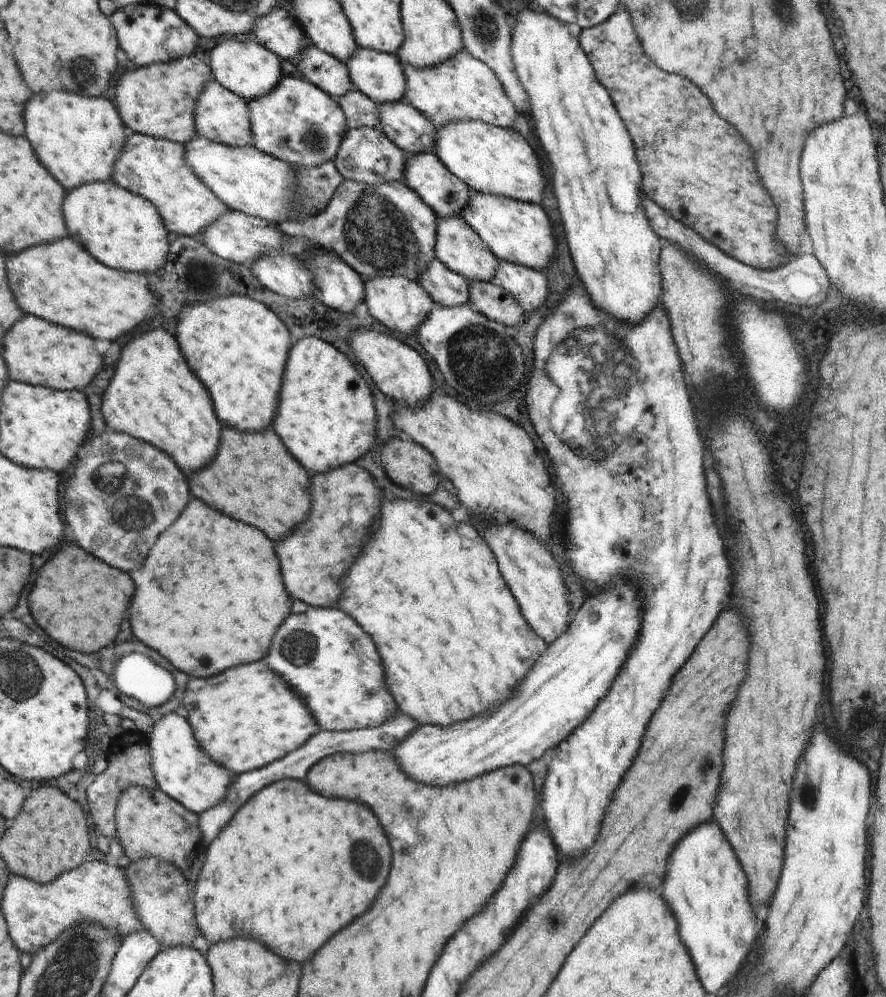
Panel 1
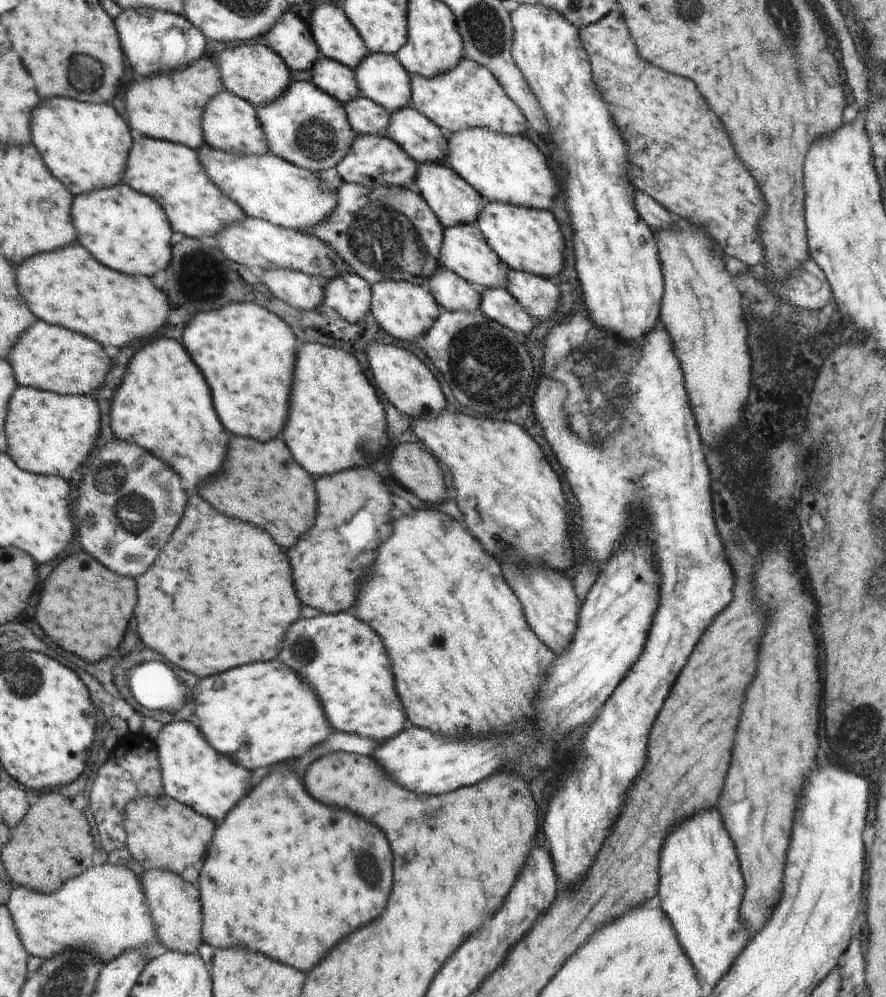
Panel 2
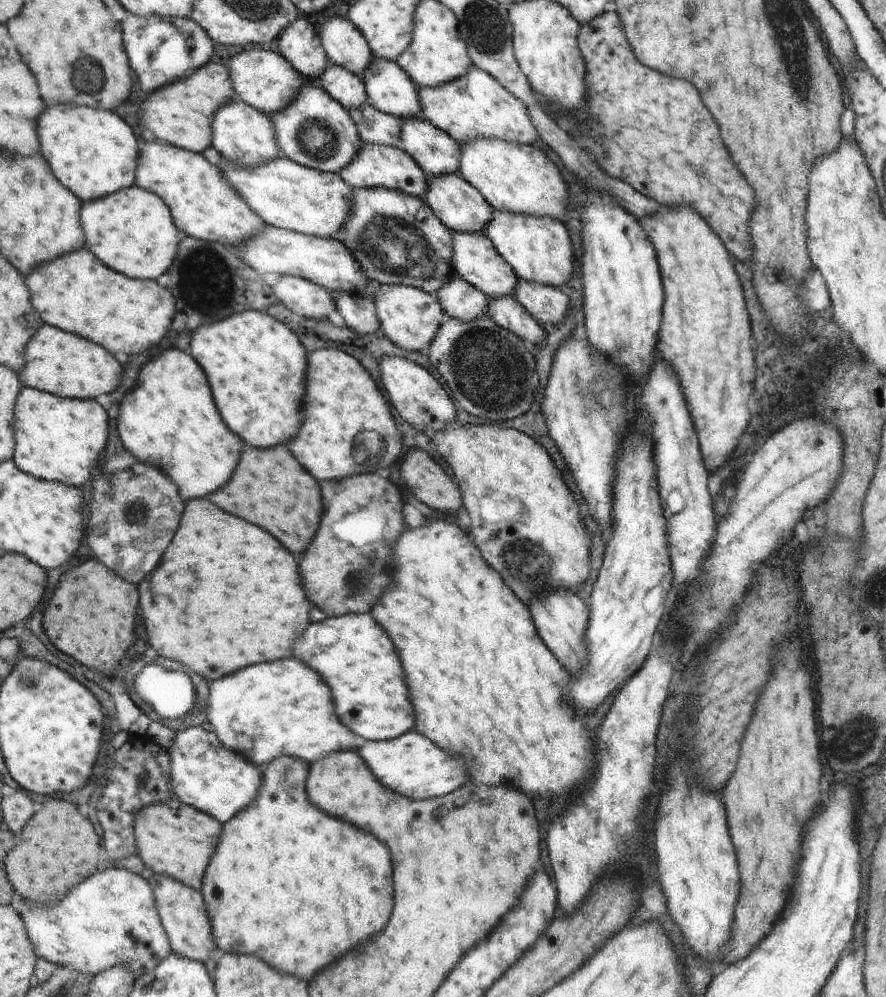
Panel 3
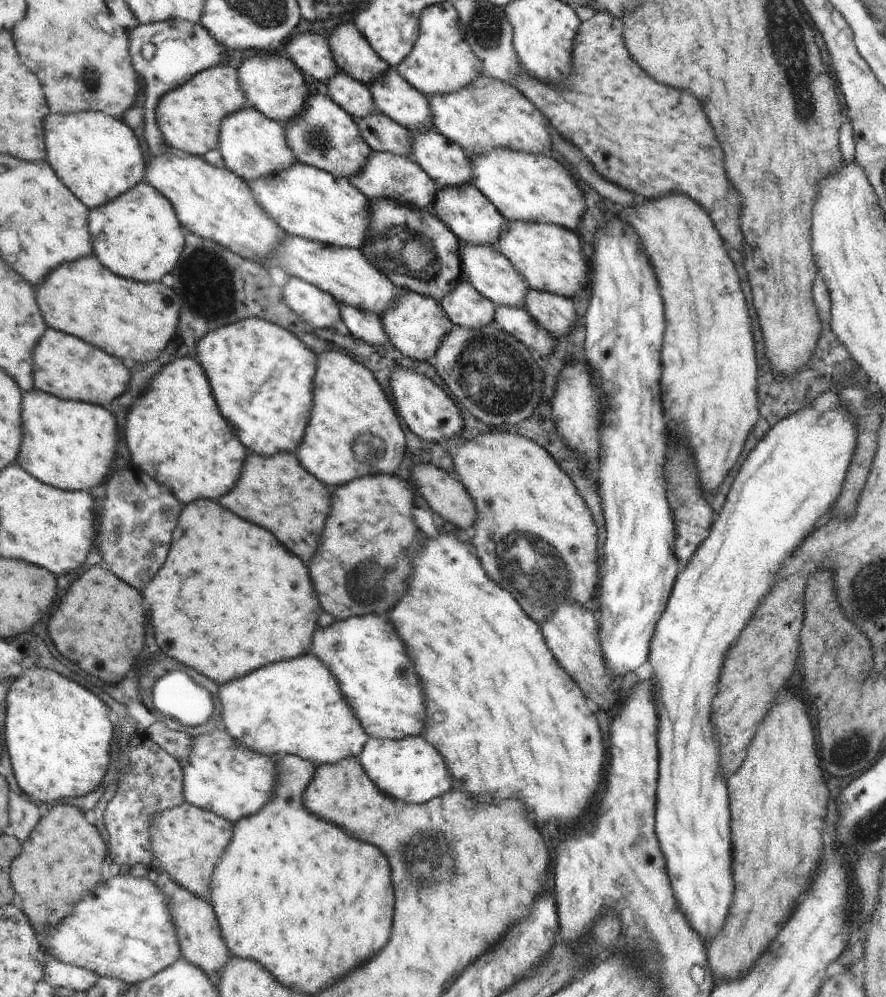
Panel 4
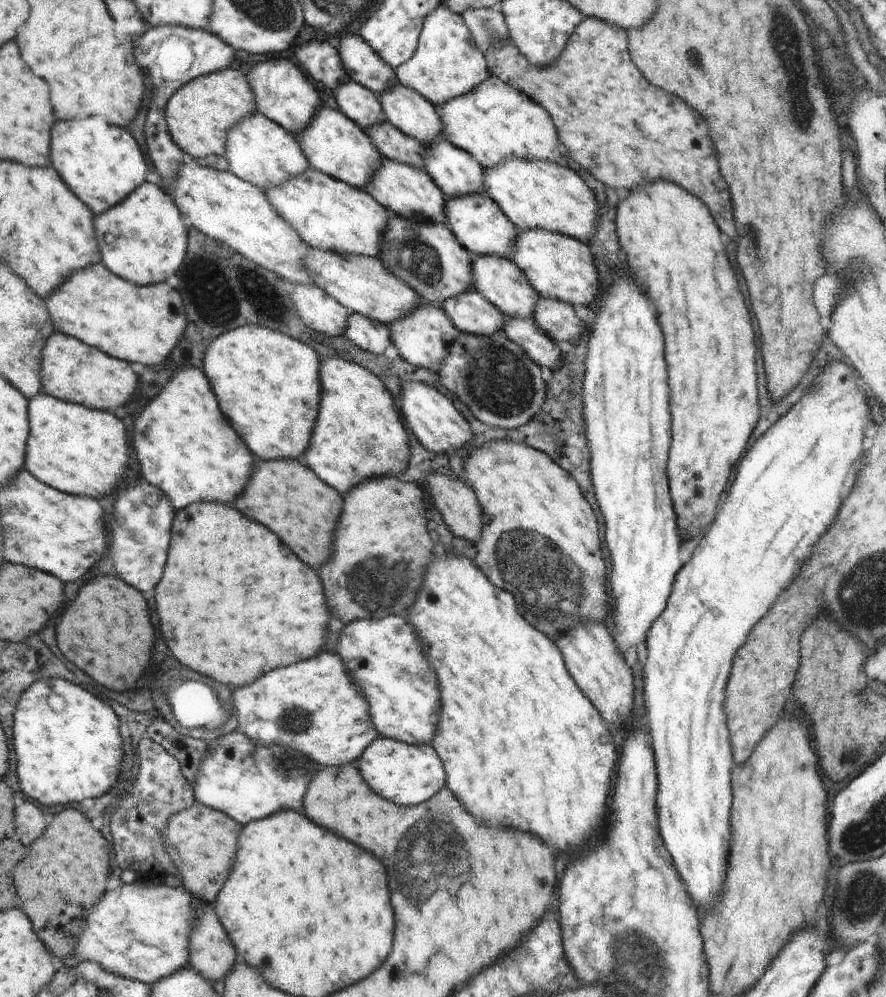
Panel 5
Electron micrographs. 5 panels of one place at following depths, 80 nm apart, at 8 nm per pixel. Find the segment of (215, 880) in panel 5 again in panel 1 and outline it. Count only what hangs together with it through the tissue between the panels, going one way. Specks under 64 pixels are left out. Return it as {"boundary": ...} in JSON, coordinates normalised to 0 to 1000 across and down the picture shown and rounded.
{"boundary":[[[157,788],[144,789],[135,797],[130,825],[134,847],[149,866],[172,860],[198,868],[207,876],[218,872],[229,845],[226,818],[179,790],[169,792]]]}

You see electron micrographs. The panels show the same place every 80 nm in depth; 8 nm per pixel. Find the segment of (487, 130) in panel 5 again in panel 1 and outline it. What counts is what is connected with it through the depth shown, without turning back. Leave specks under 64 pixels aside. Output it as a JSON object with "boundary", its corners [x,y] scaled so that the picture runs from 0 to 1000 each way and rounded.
{"boundary":[[[525,50],[491,67],[471,69],[453,62],[458,77],[456,102],[475,112],[494,130],[515,121],[544,121],[570,129],[578,128],[587,112],[573,98],[559,72]]]}

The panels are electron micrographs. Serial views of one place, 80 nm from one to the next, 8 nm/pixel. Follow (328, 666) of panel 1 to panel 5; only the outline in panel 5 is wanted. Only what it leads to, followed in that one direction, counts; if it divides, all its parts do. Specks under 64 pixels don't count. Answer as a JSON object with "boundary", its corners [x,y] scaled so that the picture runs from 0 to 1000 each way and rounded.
{"boundary":[[[457,618],[392,625],[381,642],[371,638],[366,652],[378,654],[389,664],[398,683],[414,700],[419,723],[429,739],[488,748],[495,732],[497,685],[480,654],[474,652],[470,630]]]}

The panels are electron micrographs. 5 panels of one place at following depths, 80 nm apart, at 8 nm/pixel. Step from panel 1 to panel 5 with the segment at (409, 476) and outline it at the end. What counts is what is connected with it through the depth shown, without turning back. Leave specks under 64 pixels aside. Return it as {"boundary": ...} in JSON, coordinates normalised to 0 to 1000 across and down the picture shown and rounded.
{"boundary":[[[497,474],[483,477],[480,485],[508,534],[537,546],[545,533],[545,514],[534,489],[517,479]]]}

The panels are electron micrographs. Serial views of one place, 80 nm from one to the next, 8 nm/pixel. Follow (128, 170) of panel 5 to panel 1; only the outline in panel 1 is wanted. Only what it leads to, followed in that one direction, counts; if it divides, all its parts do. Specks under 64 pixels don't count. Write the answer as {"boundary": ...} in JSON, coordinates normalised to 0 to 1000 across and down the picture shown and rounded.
{"boundary":[[[56,92],[56,94],[41,94],[41,100],[28,107],[29,138],[35,141],[35,147],[41,152],[44,160],[60,178],[76,192],[93,188],[97,184],[116,184],[126,181],[126,175],[132,161],[143,144],[144,132],[140,128],[137,116],[121,98],[93,98],[79,92]]]}

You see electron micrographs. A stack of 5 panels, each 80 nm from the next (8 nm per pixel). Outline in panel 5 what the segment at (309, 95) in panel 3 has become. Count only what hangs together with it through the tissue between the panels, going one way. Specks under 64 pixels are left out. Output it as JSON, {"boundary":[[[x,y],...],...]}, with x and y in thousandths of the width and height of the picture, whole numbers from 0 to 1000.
{"boundary":[[[361,106],[352,122],[334,138],[352,170],[385,181],[400,189],[409,190],[413,185],[418,185],[433,158],[415,133],[383,109],[375,110]]]}

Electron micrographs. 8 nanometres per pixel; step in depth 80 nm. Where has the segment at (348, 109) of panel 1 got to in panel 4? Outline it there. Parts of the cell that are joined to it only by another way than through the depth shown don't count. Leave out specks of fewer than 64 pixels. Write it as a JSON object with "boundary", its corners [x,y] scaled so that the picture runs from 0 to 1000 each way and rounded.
{"boundary":[[[424,111],[410,119],[403,119],[402,124],[409,138],[421,151],[466,158],[464,132],[441,118]]]}

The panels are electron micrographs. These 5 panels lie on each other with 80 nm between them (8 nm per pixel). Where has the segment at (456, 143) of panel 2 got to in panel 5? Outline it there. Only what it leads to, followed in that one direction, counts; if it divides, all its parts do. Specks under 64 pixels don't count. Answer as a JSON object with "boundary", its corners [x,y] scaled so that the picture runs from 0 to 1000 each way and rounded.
{"boundary":[[[573,159],[560,170],[549,171],[547,186],[550,196],[568,211],[568,214],[589,232],[600,230],[614,230],[643,239],[657,242],[666,246],[666,239],[673,233],[677,219],[677,206],[670,199],[670,191],[657,178],[639,164],[630,164],[621,161],[606,161],[605,159]]]}

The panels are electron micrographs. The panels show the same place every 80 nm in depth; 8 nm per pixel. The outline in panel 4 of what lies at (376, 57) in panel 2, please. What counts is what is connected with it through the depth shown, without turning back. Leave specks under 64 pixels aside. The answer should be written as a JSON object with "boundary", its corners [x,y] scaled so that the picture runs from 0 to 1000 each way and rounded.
{"boundary":[[[438,68],[415,84],[424,111],[459,128],[464,133],[477,128],[488,129],[489,120],[484,100],[449,74]]]}

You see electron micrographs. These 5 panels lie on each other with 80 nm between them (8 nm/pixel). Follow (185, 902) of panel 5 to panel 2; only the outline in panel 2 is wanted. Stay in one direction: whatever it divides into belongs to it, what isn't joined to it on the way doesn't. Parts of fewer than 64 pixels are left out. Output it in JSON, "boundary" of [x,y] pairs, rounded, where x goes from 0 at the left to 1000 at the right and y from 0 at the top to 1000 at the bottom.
{"boundary":[[[117,863],[99,870],[90,879],[77,882],[62,896],[44,896],[36,892],[16,889],[7,909],[16,920],[17,930],[32,957],[49,964],[74,953],[89,952],[100,954],[115,966],[123,966],[141,955],[156,954],[164,960],[166,966],[190,953],[176,933],[175,923],[158,881],[144,870],[126,869]]]}

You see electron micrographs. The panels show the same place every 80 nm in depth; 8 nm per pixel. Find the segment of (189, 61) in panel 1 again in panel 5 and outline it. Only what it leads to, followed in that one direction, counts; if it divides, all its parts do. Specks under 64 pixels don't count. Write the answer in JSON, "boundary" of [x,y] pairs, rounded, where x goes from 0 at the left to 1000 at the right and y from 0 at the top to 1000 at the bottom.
{"boundary":[[[258,68],[216,80],[198,92],[186,109],[186,119],[194,138],[208,154],[220,158],[256,154],[257,132],[290,112],[287,91],[275,72]]]}

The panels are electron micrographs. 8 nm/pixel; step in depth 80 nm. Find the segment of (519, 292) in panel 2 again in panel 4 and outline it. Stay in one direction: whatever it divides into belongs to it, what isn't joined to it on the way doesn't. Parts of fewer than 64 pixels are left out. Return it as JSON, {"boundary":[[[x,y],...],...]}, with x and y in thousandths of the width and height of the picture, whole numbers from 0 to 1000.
{"boundary":[[[598,290],[590,309],[612,329],[622,333],[628,342],[652,327],[652,318],[642,299]]]}

